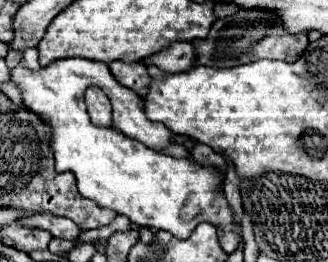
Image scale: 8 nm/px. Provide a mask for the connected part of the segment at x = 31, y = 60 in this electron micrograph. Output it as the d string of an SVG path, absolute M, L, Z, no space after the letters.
M37 47L25 49L25 55L23 55L21 61L23 61L23 65L29 67L29 69L39 69L41 65L39 65L39 51L37 51Z

